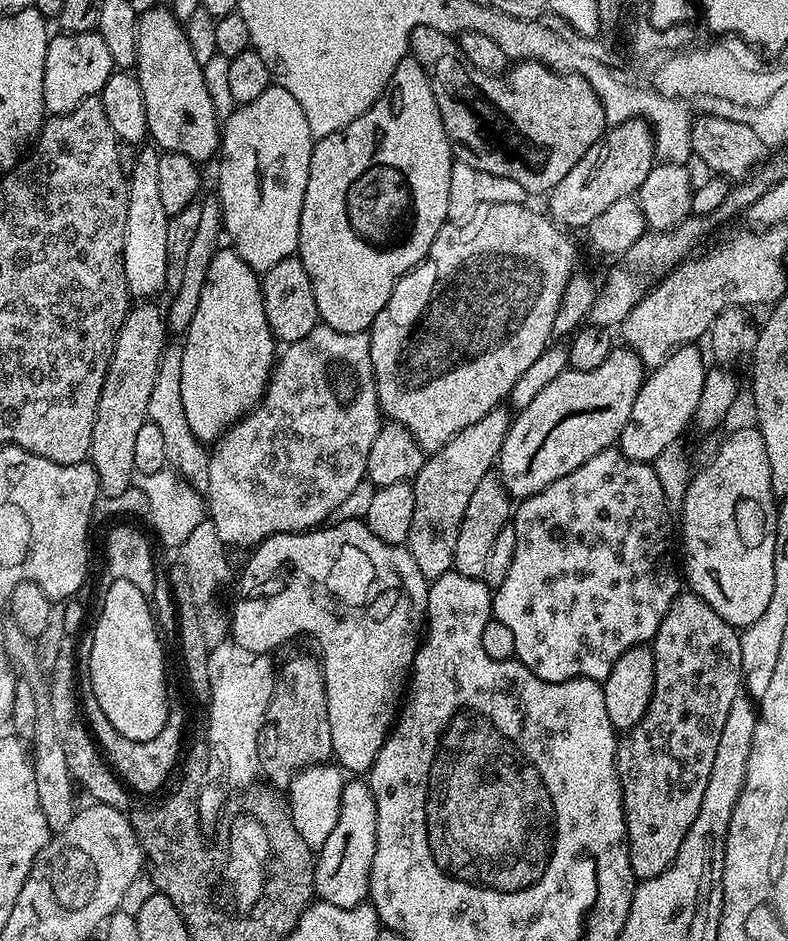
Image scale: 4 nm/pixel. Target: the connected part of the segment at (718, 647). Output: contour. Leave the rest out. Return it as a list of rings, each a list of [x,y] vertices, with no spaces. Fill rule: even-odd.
[[[691,590],[681,591],[670,610],[666,610],[650,647],[654,654],[654,694],[650,706],[642,722],[627,729],[616,746],[616,773],[624,799],[630,866],[637,881],[658,878],[678,858],[682,838],[686,838],[686,830],[694,826],[694,818],[702,810],[702,794],[706,794],[706,782],[710,782],[718,738],[722,738],[722,726],[726,726],[726,714],[730,714],[734,698],[741,695],[744,679],[740,632]]]

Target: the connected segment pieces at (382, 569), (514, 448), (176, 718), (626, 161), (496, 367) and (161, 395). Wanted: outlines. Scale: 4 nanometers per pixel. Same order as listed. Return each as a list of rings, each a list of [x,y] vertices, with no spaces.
[[[337,519],[332,523],[306,532],[274,534],[255,545],[236,584],[231,639],[245,652],[268,654],[273,651],[271,648],[294,639],[300,624],[304,624],[305,630],[320,643],[335,763],[345,773],[367,774],[396,723],[410,680],[428,614],[429,581],[418,570],[418,562],[414,562],[407,547],[382,542],[363,519]]]
[[[616,346],[602,366],[581,372],[565,370],[558,378],[554,378],[554,382],[550,382],[550,386],[546,386],[546,390],[542,390],[542,394],[538,394],[538,398],[534,398],[534,402],[530,402],[530,406],[519,409],[506,434],[506,442],[502,442],[498,461],[498,475],[509,496],[522,501],[538,494],[538,490],[546,490],[550,482],[558,482],[562,474],[578,470],[586,458],[594,458],[594,454],[613,447],[619,441],[622,430],[629,427],[634,398],[638,398],[645,375],[644,363],[635,352],[627,346]]]
[[[90,686],[79,689],[78,699],[84,713],[85,721],[100,749],[104,753],[107,763],[111,764],[112,771],[124,781],[133,793],[156,792],[168,780],[176,759],[181,759],[180,739],[184,736],[184,704],[173,699],[168,705],[168,720],[162,730],[152,740],[138,742],[127,740],[114,726],[110,726],[110,718],[102,714],[102,706],[98,706],[98,698],[94,698],[94,690]]]
[[[633,118],[609,127],[601,140],[582,154],[578,166],[574,166],[574,170],[547,193],[547,215],[565,229],[587,229],[588,224],[594,222],[602,210],[618,202],[618,198],[636,196],[657,160],[656,137],[647,120]]]
[[[519,202],[482,204],[473,209],[471,215],[463,222],[445,223],[444,227],[438,230],[423,260],[396,283],[390,294],[390,302],[380,311],[378,318],[374,318],[368,332],[368,341],[381,413],[391,423],[406,426],[410,434],[414,434],[418,446],[422,446],[425,454],[442,450],[442,446],[446,446],[446,442],[450,442],[450,438],[454,438],[458,430],[466,430],[466,426],[471,426],[474,422],[478,422],[478,418],[490,414],[490,410],[507,397],[514,382],[522,378],[522,373],[530,366],[534,366],[534,358],[538,358],[538,354],[542,354],[553,339],[552,327],[554,314],[558,314],[558,302],[562,302],[562,294],[570,278],[577,271],[576,244],[568,237],[571,235],[563,227],[553,223],[543,211],[540,212],[535,212],[534,209],[527,208]]]
[[[176,344],[167,345],[160,358],[159,378],[157,380],[157,392],[150,398],[150,406],[148,407],[148,420],[158,426],[162,433],[162,438],[165,439],[165,455],[169,467],[181,476],[195,491],[204,494],[209,488],[209,453],[205,445],[200,443],[200,440],[194,438],[194,432],[190,428],[190,424],[186,419],[186,412],[182,405],[181,396],[181,368],[182,368],[182,346]]]

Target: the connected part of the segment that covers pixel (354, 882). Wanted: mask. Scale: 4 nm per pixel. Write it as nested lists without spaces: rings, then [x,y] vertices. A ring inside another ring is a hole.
[[[352,778],[342,790],[342,802],[338,810],[338,822],[330,830],[330,838],[315,853],[314,882],[316,896],[330,906],[356,908],[368,900],[370,866],[374,866],[376,853],[376,803],[367,783]]]

